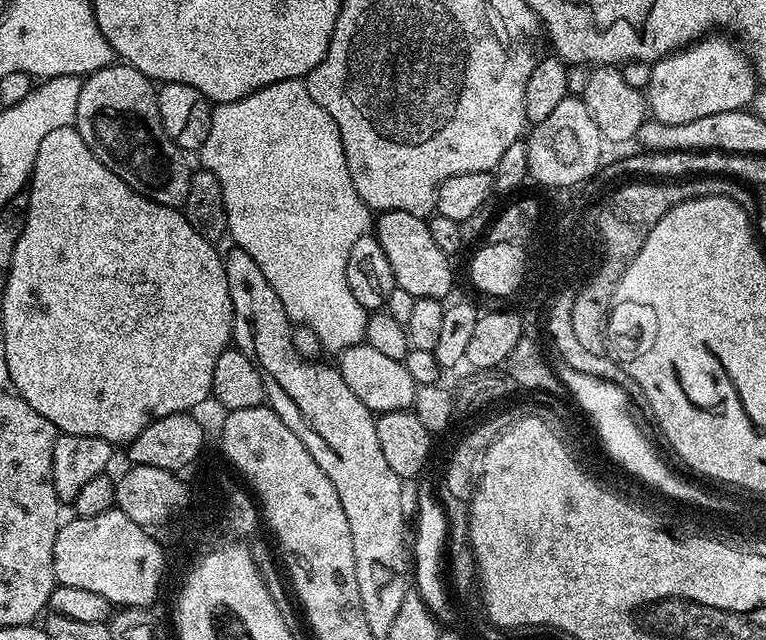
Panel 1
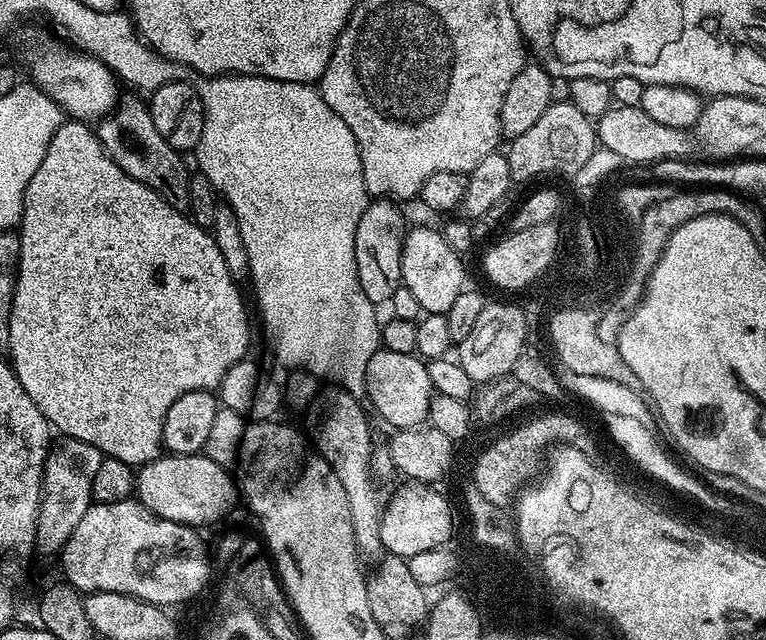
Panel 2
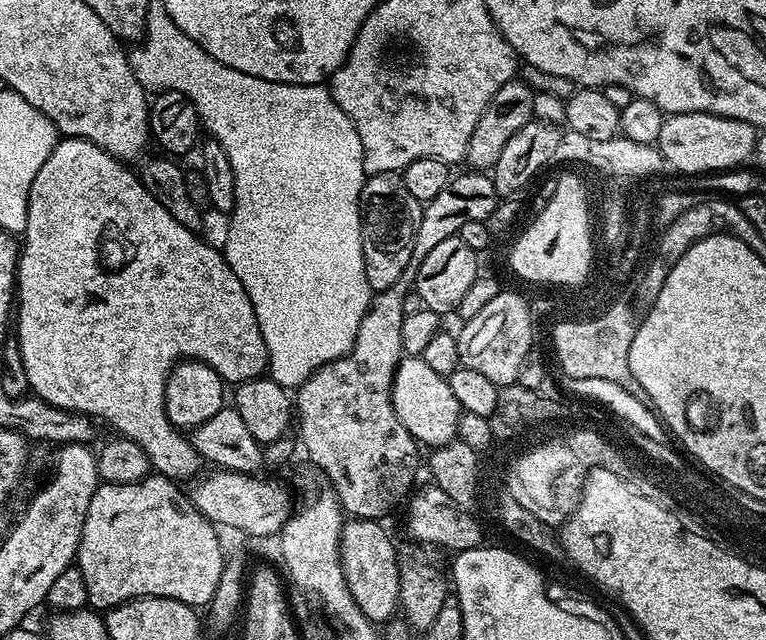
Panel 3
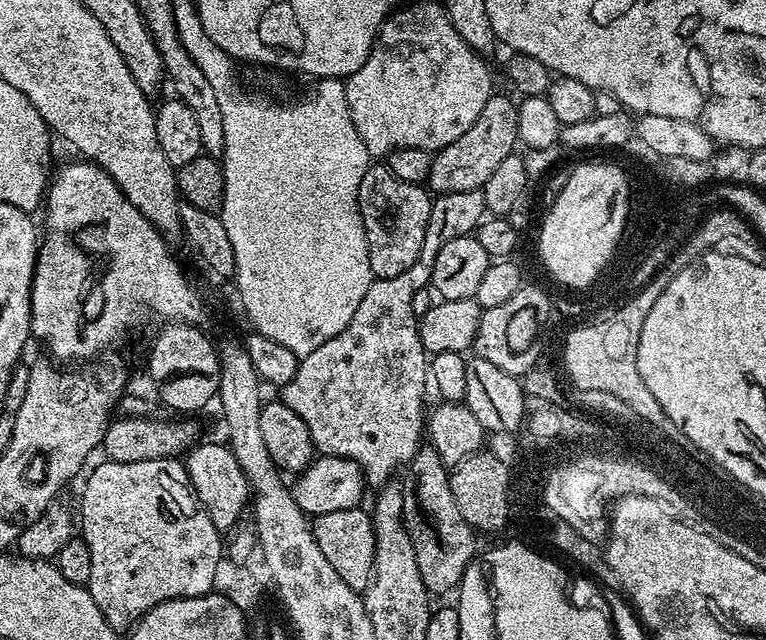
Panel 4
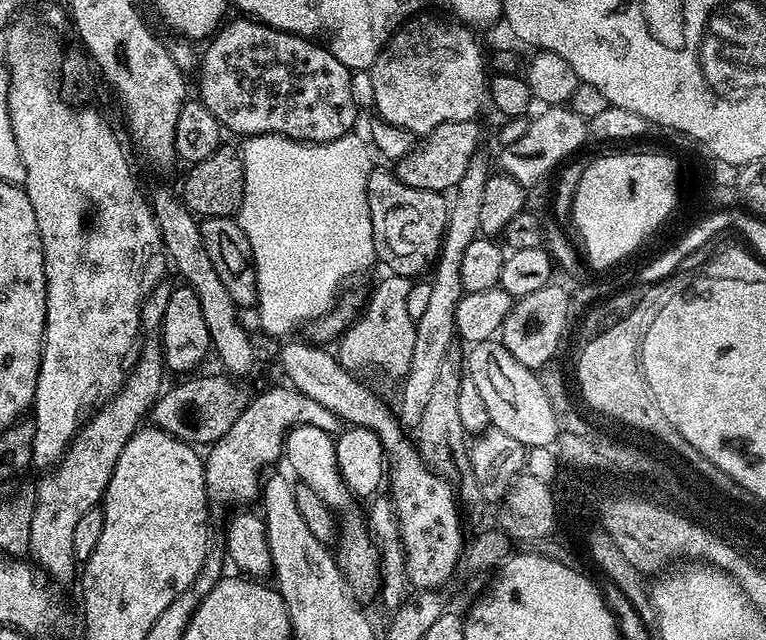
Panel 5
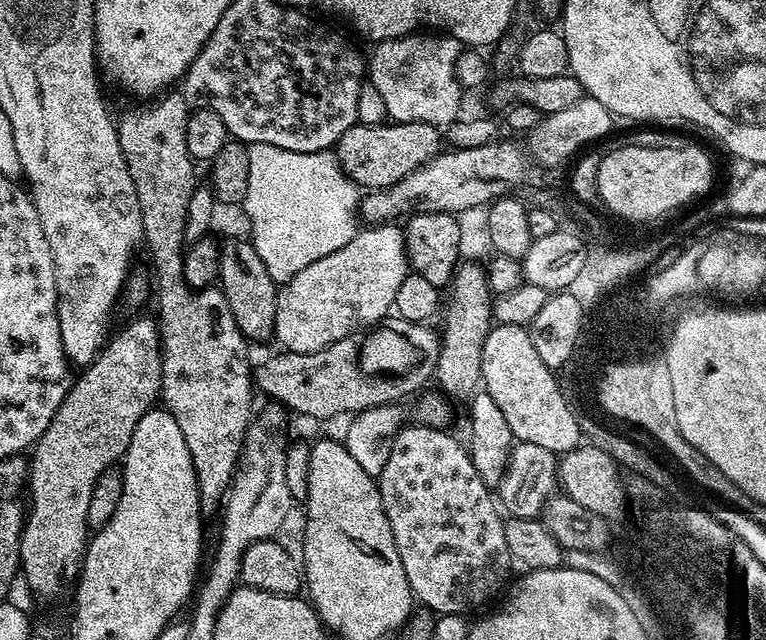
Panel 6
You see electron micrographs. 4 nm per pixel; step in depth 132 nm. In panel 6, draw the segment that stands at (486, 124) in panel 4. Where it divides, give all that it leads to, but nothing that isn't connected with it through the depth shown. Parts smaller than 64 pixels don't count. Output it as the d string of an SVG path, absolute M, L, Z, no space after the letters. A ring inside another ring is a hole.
M357 122L346 130L334 145L334 155L340 162L344 175L364 190L392 188L394 182L406 178L410 170L418 170L430 158L442 151L442 132L435 124L426 122L385 122L383 124L362 124Z

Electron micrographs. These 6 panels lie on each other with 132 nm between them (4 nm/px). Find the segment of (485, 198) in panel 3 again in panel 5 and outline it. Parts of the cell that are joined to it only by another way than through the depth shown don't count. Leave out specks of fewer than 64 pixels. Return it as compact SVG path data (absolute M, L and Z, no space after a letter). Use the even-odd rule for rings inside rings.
M388 274L385 277L369 294L368 301L362 304L359 315L344 329L335 345L337 348L334 348L334 355L340 365L353 374L361 374L367 368L373 368L374 371L400 382L408 375L410 358L414 358L416 321L410 318L410 310L406 307L406 298L413 281L407 276ZM291 386L285 388L268 388L245 403L242 414L207 449L204 461L204 485L208 495L208 503L213 509L224 508L227 504L244 506L247 500L257 499L262 488L260 467L272 464L284 454L284 439L288 432L298 426L318 426L318 430L335 433L338 418L326 406L314 402L306 394L296 391Z

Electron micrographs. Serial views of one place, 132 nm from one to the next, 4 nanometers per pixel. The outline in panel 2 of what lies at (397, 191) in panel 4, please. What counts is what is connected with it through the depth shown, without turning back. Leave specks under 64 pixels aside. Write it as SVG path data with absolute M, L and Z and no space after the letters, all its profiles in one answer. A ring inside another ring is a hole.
M388 198L373 199L358 218L358 230L354 234L354 258L358 270L358 282L362 286L362 294L370 298L370 302L377 306L387 305L392 295L402 285L400 275L402 274L402 246L406 235L406 223L404 216L400 213L401 205Z

